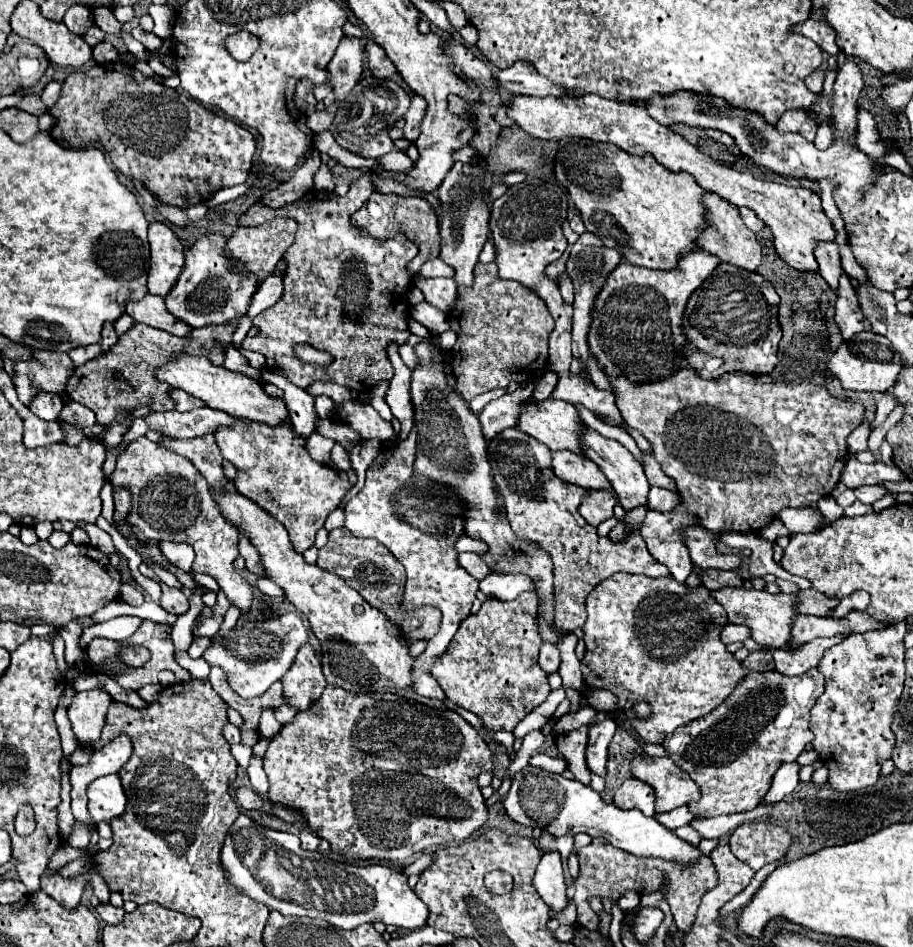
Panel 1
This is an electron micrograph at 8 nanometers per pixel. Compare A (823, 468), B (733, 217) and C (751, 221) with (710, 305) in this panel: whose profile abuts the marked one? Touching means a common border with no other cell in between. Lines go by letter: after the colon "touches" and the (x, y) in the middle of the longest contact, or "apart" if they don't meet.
A: touches (726, 373)
B: touches (738, 266)
C: apart

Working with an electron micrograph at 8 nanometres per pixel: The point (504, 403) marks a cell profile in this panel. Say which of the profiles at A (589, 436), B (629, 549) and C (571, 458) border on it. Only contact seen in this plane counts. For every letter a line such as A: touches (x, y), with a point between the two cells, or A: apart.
A: apart
B: touches (502, 432)
C: apart

